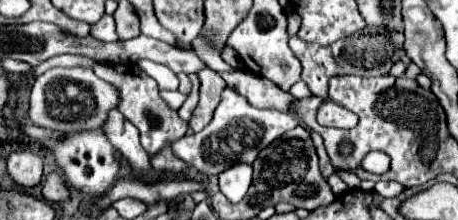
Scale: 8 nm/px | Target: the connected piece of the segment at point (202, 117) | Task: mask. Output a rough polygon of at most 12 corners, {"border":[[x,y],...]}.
{"border":[[212,69],[200,71],[200,101],[190,127],[194,133],[210,123],[226,87]]}

